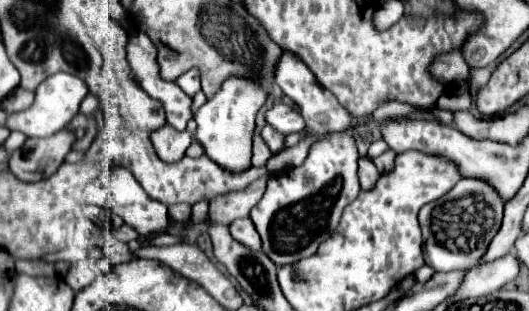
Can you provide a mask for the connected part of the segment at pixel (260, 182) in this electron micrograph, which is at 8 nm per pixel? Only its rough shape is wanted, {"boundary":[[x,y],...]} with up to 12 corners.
{"boundary":[[268,177],[256,179],[242,191],[214,197],[208,217],[230,225],[248,217],[262,199]]}

